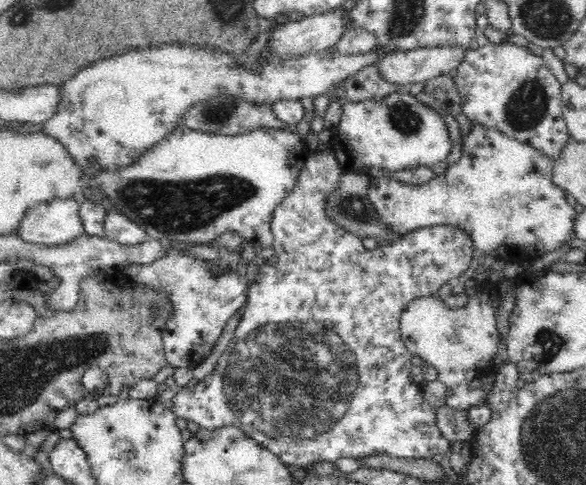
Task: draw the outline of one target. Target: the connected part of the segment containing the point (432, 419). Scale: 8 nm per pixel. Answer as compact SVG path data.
M330 147L326 149L322 149L316 153L312 153L311 155L306 156L306 161L298 174L298 181L296 181L296 185L292 188L292 191L277 205L275 209L272 221L271 221L271 230L274 236L273 240L273 248L276 250L276 254L278 254L278 263L275 265L267 265L264 264L260 269L259 273L256 276L255 280L251 283L249 287L249 291L247 294L247 302L248 306L243 310L243 315L238 325L238 328L235 330L234 339L232 339L228 345L228 347L224 350L222 355L219 357L213 372L209 374L207 377L198 381L196 386L193 389L190 387L181 387L179 390L175 389L176 396L172 398L172 408L171 410L176 414L176 417L182 417L182 419L186 419L186 421L193 421L197 423L199 427L202 429L218 429L218 427L228 427L228 426L238 426L241 431L250 436L250 439L257 441L260 445L264 446L266 449L270 450L274 455L277 455L285 464L287 465L297 465L298 467L308 467L310 468L314 463L320 463L322 461L336 461L340 459L340 457L354 457L356 459L360 459L364 456L371 455L381 455L381 456L392 456L406 459L418 459L418 458L432 458L436 453L447 454L449 453L449 441L443 436L443 433L440 431L440 428L436 425L436 413L437 408L430 406L424 399L423 389L419 384L415 383L410 379L410 367L412 366L412 356L413 353L406 347L406 344L401 339L401 316L404 309L407 309L407 306L416 299L420 299L420 297L428 297L428 295L437 295L439 289L444 284L454 284L468 276L471 273L471 268L475 264L475 260L473 258L473 242L472 238L468 236L468 232L462 228L458 228L458 226L454 225L435 225L427 228L416 229L416 231L412 231L407 233L406 235L401 235L400 240L397 240L394 244L390 246L383 246L374 251L368 251L362 244L362 238L350 233L347 229L344 229L342 226L336 224L336 222L332 221L332 218L328 217L326 214L326 203L328 201L328 197L338 189L338 185L340 185L340 175L341 169L339 163L337 162L335 153L330 150Z

